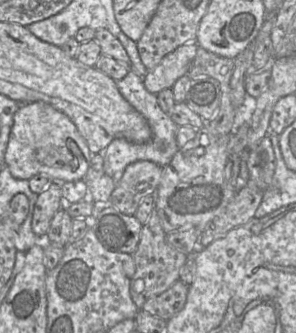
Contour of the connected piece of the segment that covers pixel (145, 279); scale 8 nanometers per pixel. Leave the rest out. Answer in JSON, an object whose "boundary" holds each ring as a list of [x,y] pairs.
{"boundary":[[[154,208],[148,220],[142,225],[137,249],[132,254],[136,269],[130,282],[130,295],[139,310],[148,299],[160,295],[176,283],[182,267],[188,261],[189,255],[169,245],[165,236],[166,233]]]}

